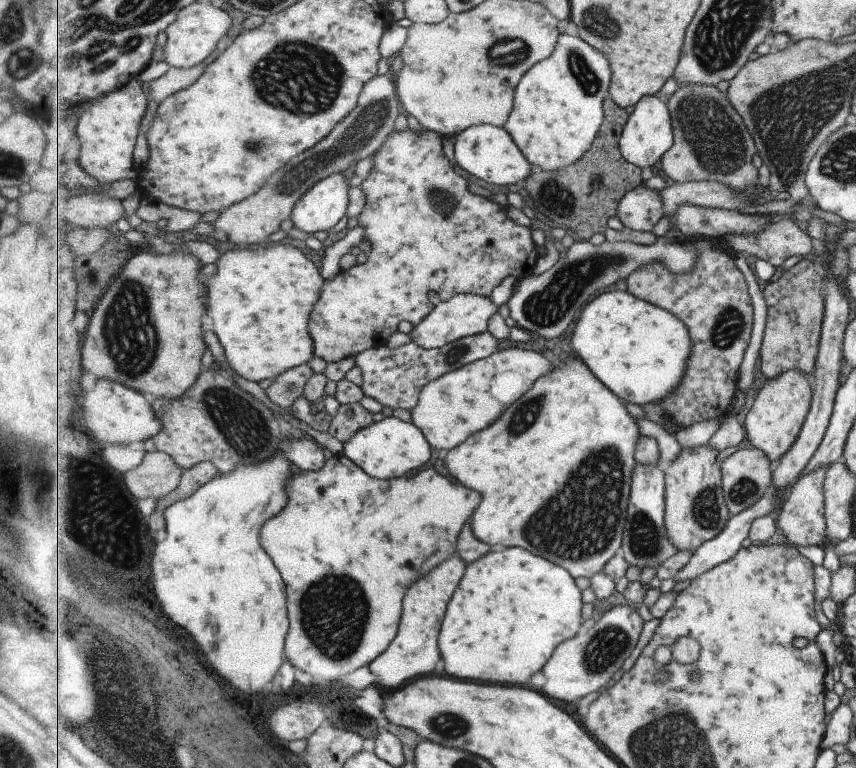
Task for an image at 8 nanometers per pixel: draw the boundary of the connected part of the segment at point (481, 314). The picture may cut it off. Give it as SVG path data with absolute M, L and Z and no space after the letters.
M464 293L444 302L439 302L435 311L428 315L422 324L412 330L412 338L420 346L429 349L440 348L457 340L487 333L490 322L500 312L500 308L490 296L478 293Z

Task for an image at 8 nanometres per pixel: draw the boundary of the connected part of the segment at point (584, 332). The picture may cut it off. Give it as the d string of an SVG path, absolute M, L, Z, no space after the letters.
M630 291L606 292L597 296L586 308L582 318L576 322L572 339L573 353L582 357L586 364L621 399L642 406L662 404L682 386L687 375L695 340L691 328L676 313L656 306L637 297Z

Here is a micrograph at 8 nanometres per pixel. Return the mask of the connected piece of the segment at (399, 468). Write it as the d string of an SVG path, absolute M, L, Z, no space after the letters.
M386 417L356 434L346 444L346 452L356 464L366 469L372 476L392 480L422 470L434 458L432 447L427 434L416 423Z

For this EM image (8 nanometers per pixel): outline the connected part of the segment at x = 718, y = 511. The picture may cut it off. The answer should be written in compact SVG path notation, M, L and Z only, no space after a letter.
M712 445L682 449L681 455L666 469L667 531L681 551L699 549L719 537L730 524L731 510L723 481L721 450Z

